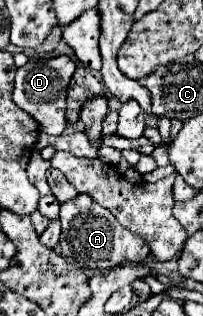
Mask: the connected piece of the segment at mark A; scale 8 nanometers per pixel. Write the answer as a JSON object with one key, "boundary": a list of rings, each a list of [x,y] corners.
{"boundary":[[[76,195],[74,199],[62,203],[60,221],[62,221],[62,235],[60,235],[62,255],[74,259],[80,267],[106,271],[118,265],[144,261],[150,255],[150,249],[144,243],[144,239],[124,229],[116,221],[116,217],[108,209],[98,205],[90,195]]]}

